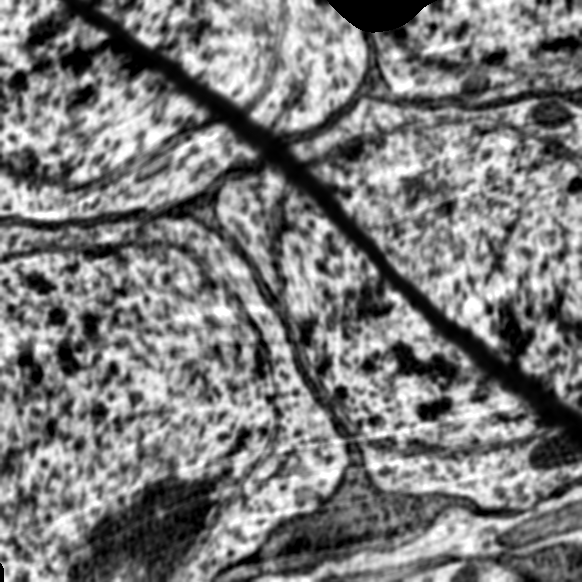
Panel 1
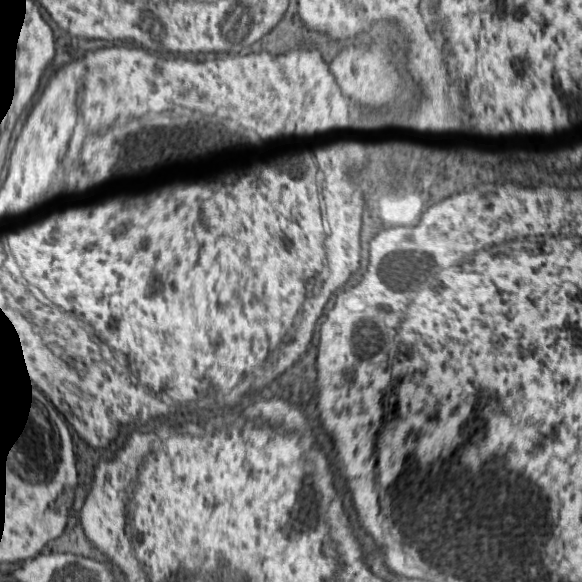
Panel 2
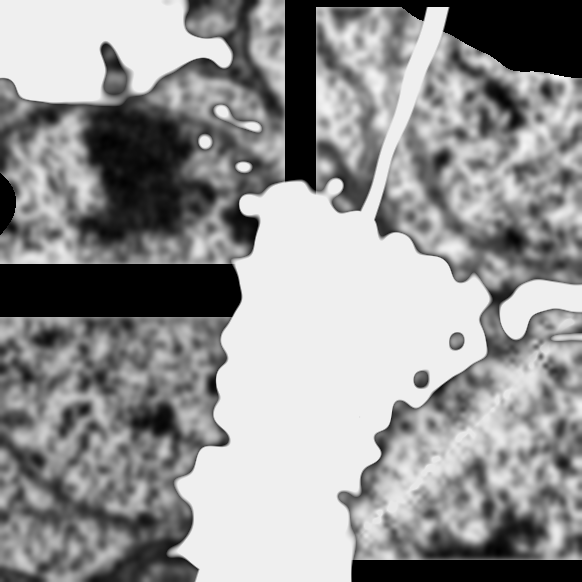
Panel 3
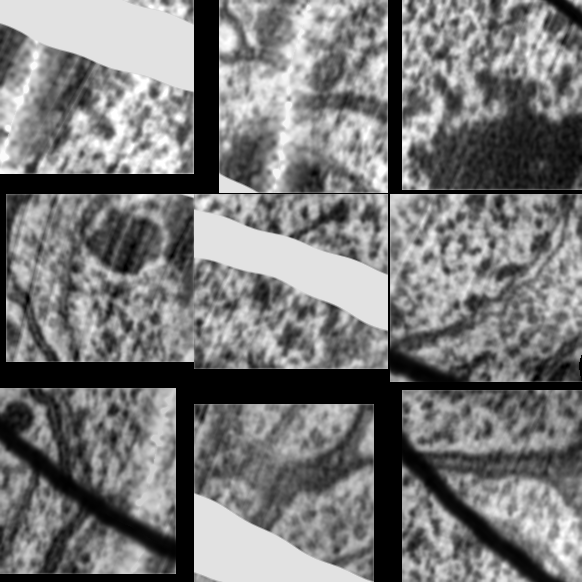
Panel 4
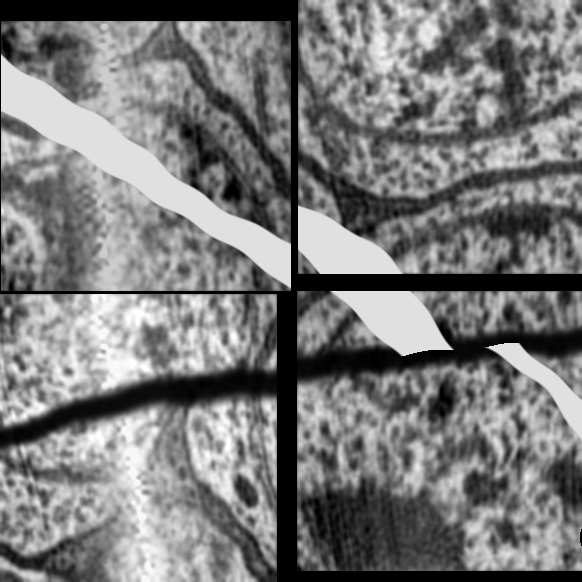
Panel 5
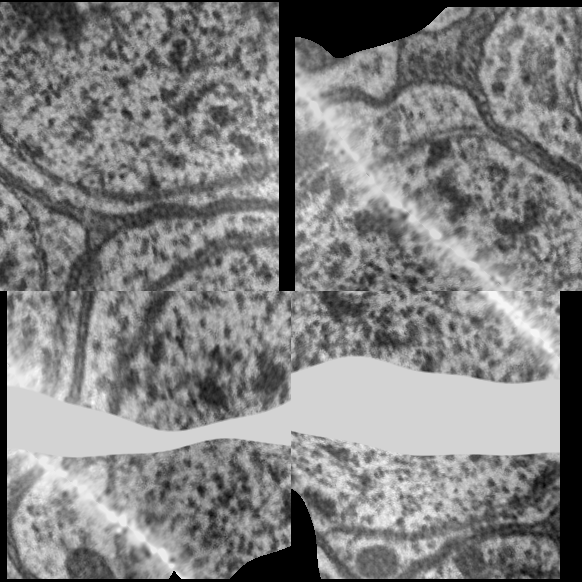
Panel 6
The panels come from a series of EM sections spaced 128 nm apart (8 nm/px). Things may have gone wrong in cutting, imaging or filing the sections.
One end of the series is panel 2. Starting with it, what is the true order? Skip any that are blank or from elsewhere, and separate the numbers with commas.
2, 4, 3, 5, 1, 6

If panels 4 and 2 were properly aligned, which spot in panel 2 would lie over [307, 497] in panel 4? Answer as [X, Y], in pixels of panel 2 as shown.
[324, 97]

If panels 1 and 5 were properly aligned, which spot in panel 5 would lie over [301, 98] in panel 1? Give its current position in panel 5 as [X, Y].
[235, 84]

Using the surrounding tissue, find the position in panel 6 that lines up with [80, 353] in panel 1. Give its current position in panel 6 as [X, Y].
[190, 88]

